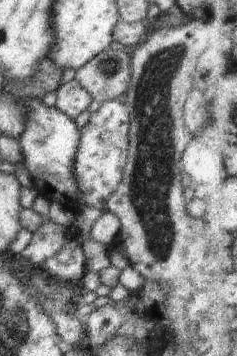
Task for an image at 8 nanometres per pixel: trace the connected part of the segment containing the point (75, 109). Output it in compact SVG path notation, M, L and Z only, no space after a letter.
M76 79L61 84L57 88L57 92L55 108L73 121L79 114L82 114L93 101L90 93Z

